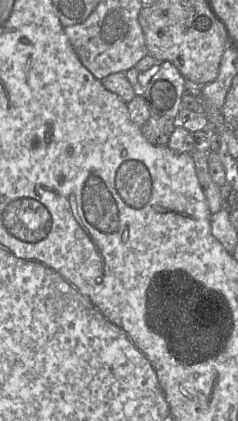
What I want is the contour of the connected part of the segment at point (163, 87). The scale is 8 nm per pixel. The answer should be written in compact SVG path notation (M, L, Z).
M169 61L160 62L144 92L152 116L175 119L181 110L185 78Z

